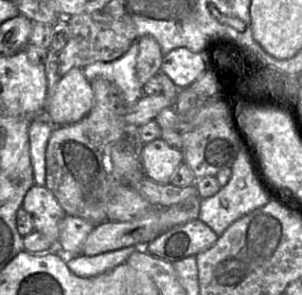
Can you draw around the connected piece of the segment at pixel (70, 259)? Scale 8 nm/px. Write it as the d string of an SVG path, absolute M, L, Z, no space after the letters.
M129 246L95 256L82 254L66 256L66 265L80 278L94 277L125 263L128 257L138 249L138 246Z

